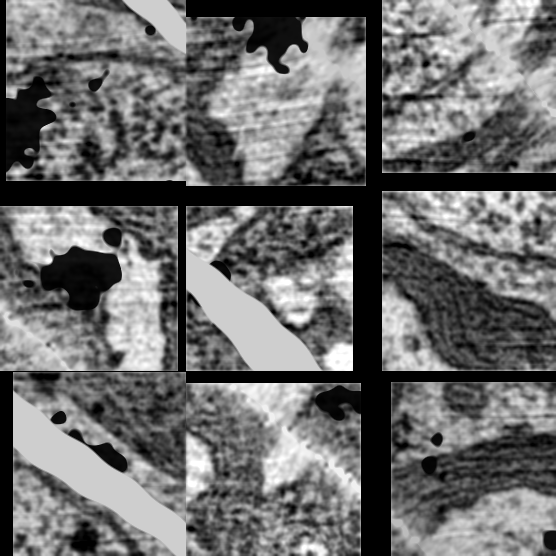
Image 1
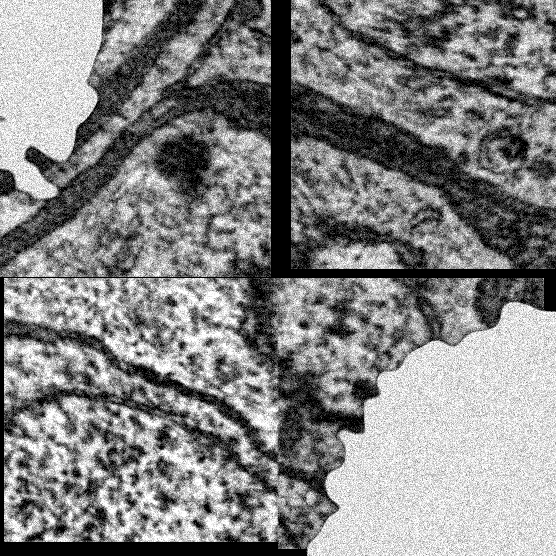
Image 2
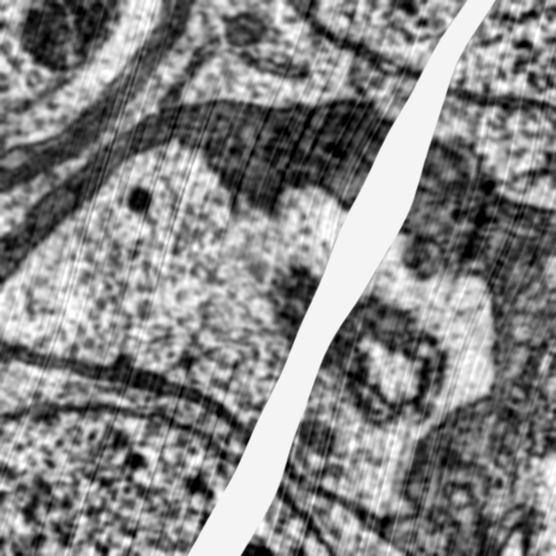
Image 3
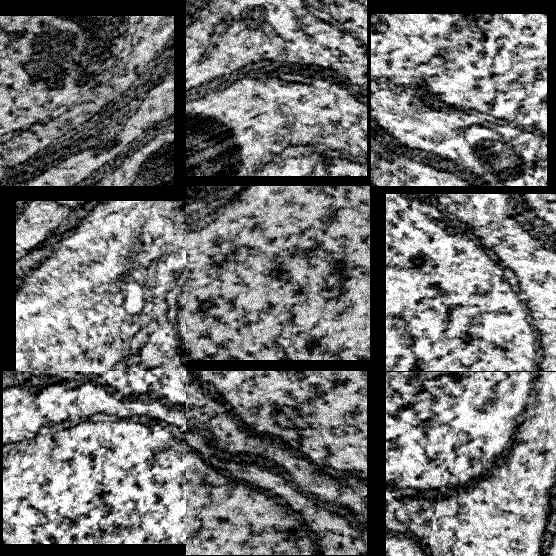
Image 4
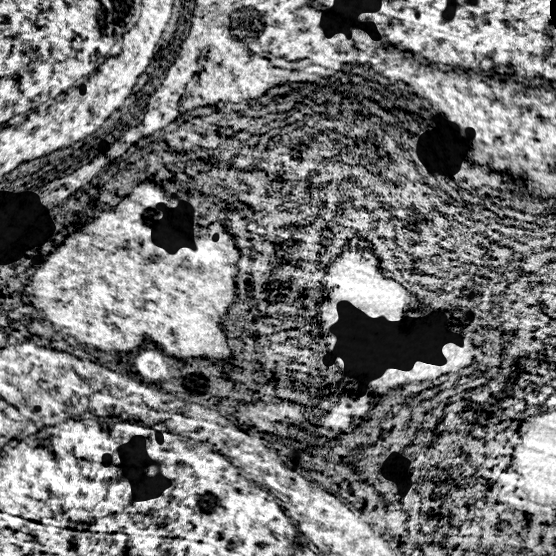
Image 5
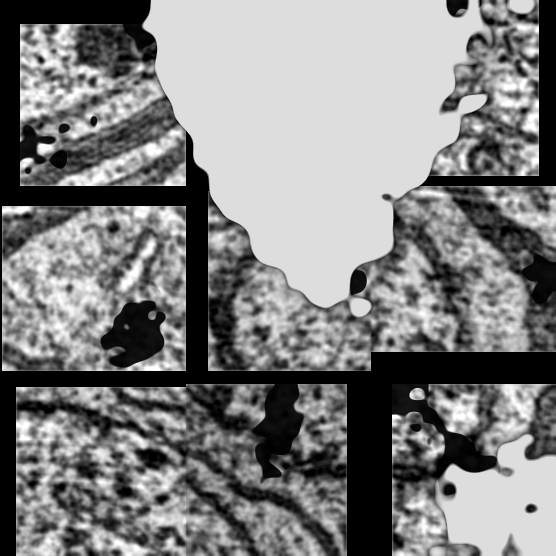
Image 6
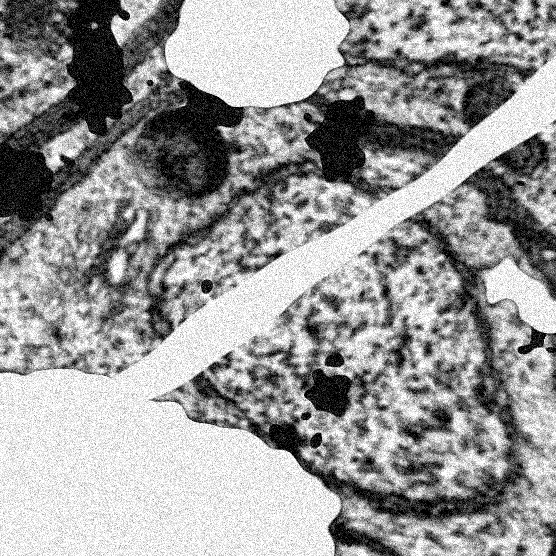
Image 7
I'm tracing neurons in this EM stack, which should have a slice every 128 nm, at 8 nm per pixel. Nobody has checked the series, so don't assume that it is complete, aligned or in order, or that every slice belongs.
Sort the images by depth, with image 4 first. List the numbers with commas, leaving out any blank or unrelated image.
4, 7, 6, 2, 3, 5, 1

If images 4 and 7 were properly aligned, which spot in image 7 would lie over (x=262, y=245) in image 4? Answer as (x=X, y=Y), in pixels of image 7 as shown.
(x=254, y=244)

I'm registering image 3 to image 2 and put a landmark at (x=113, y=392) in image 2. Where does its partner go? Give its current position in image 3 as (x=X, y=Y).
(x=88, y=405)

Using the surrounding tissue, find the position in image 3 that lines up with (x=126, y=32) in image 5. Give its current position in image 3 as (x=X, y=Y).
(x=91, y=45)

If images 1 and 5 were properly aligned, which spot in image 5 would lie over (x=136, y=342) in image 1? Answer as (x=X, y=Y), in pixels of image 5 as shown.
(x=515, y=336)

